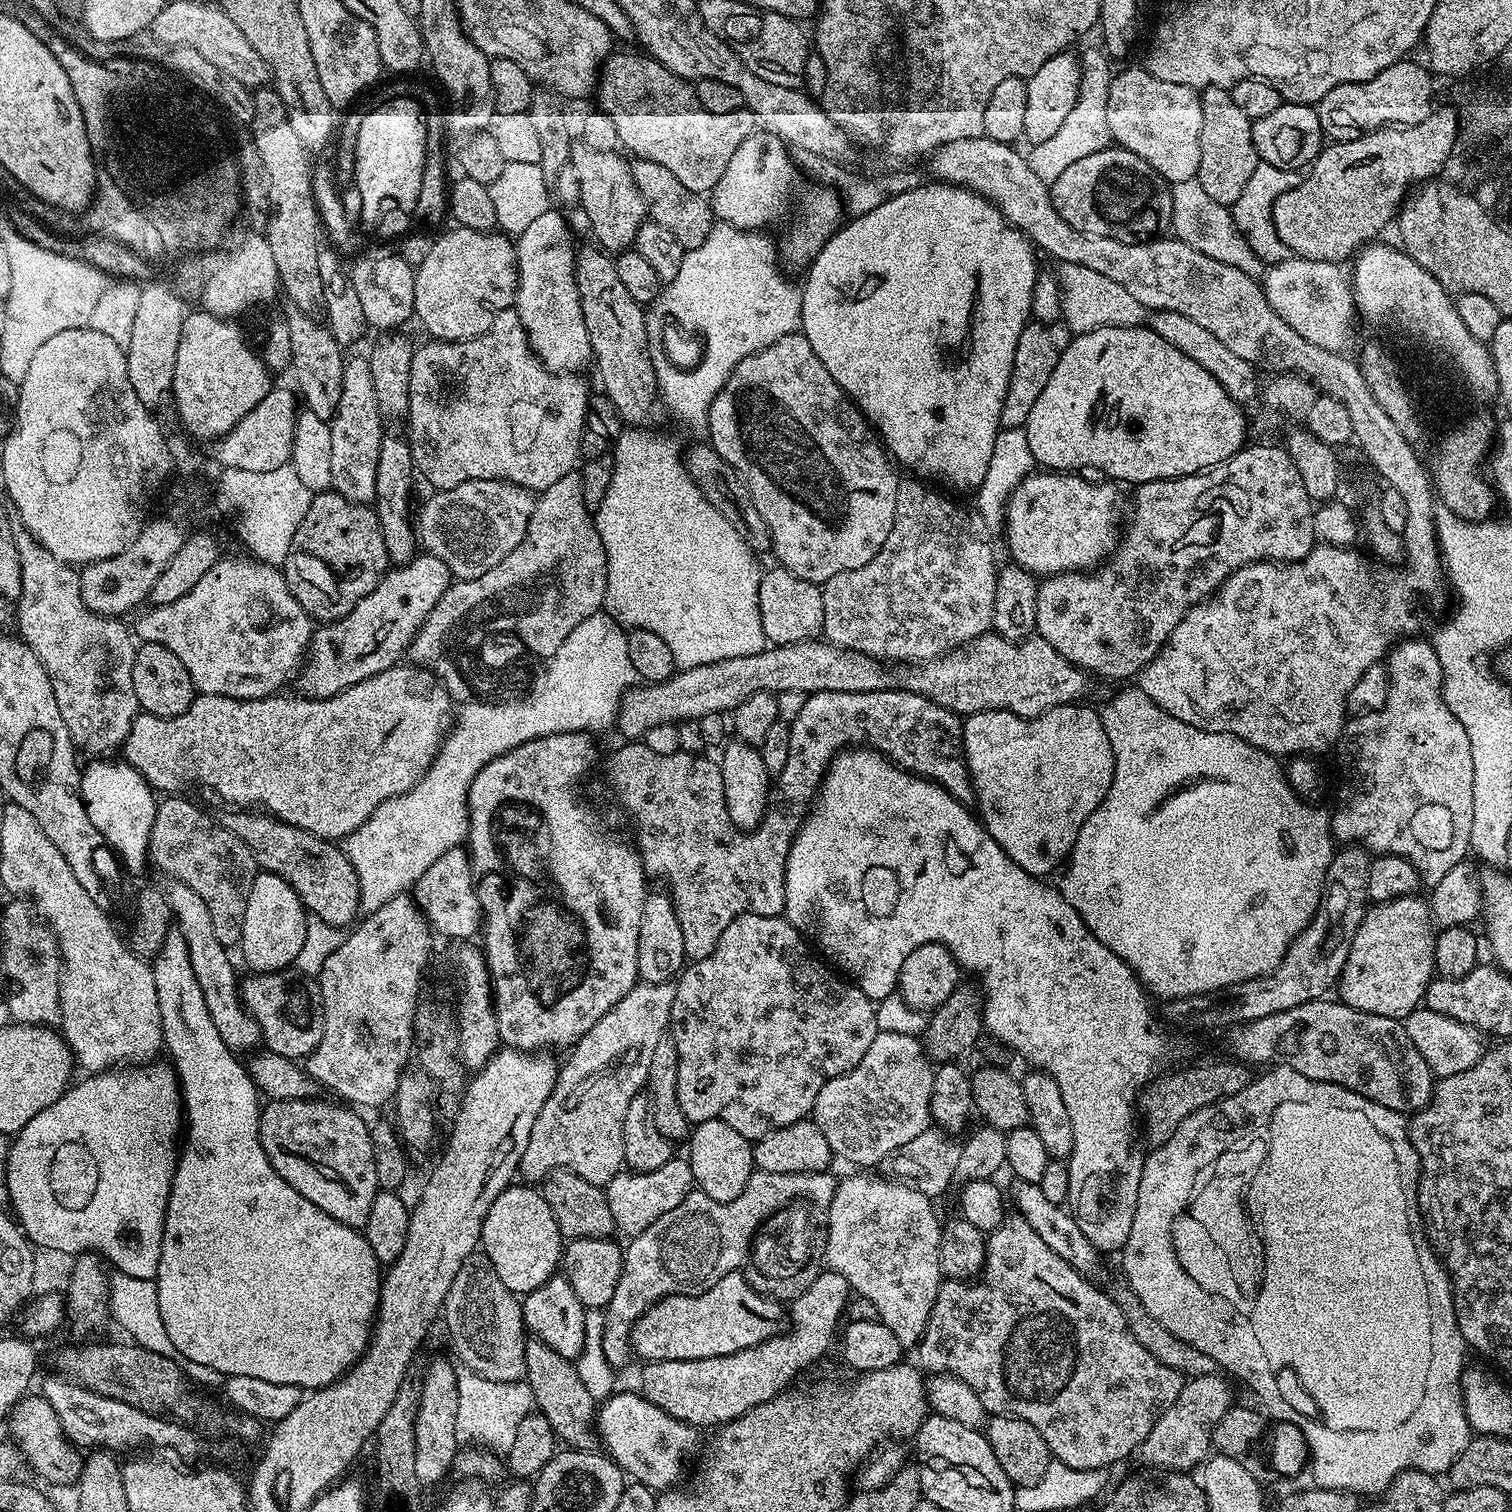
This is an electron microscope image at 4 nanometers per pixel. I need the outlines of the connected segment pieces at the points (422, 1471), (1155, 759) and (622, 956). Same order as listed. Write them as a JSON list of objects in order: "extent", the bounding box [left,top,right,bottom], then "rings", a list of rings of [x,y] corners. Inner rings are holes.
[{"extent":[414,1360,460,1485],"rings":[[[432,1360],[424,1368],[422,1398],[419,1400],[418,1418],[415,1420],[414,1468],[416,1479],[421,1485],[434,1484],[450,1472],[460,1449],[457,1430],[457,1365],[449,1360]]]},{"extent":[1058,686,1334,1001],"rings":[[[1139,686],[1122,689],[1105,708],[1099,709],[1099,714],[1102,726],[1110,738],[1110,746],[1114,750],[1114,762],[1116,763],[1114,778],[1110,782],[1110,790],[1106,794],[1106,798],[1096,807],[1094,814],[1090,814],[1090,818],[1086,818],[1066,861],[1066,867],[1063,869],[1063,872],[1065,871],[1064,881],[1059,881],[1058,884],[1066,902],[1070,902],[1070,906],[1074,906],[1074,910],[1078,910],[1078,914],[1084,919],[1086,926],[1109,950],[1116,952],[1118,958],[1122,958],[1131,966],[1134,974],[1153,997],[1164,996],[1165,1001],[1170,1001],[1176,1000],[1179,996],[1198,996],[1202,992],[1218,992],[1221,988],[1231,984],[1237,984],[1243,980],[1257,980],[1259,976],[1268,975],[1279,966],[1281,960],[1284,959],[1286,950],[1291,946],[1293,938],[1311,922],[1312,916],[1316,913],[1316,907],[1320,901],[1320,891],[1326,878],[1326,870],[1334,855],[1334,847],[1332,848],[1334,837],[1329,813],[1323,812],[1320,808],[1311,808],[1310,805],[1300,801],[1303,799],[1291,787],[1287,776],[1285,776],[1283,765],[1277,757],[1245,742],[1244,739],[1230,735],[1228,732],[1207,732],[1174,718],[1166,710],[1159,708]],[[1198,774],[1224,776],[1225,779],[1232,779],[1233,782],[1242,785],[1246,785],[1248,782],[1260,782],[1260,784],[1250,786],[1248,792],[1212,792],[1212,788],[1208,788],[1208,792],[1204,792],[1204,784],[1202,783],[1204,776],[1198,776]],[[1252,794],[1258,796],[1262,802],[1266,802],[1266,812],[1262,812],[1262,816],[1260,816],[1262,826],[1258,826],[1258,832],[1246,832],[1250,838],[1238,840],[1238,846],[1240,846],[1238,850],[1244,850],[1244,846],[1248,846],[1248,844],[1256,844],[1256,846],[1262,846],[1262,854],[1258,854],[1258,856],[1224,856],[1224,860],[1220,860],[1220,862],[1214,862],[1212,856],[1210,856],[1210,860],[1208,858],[1204,860],[1204,856],[1198,856],[1196,858],[1198,862],[1178,862],[1180,858],[1176,858],[1176,852],[1172,850],[1170,840],[1164,836],[1158,838],[1160,832],[1154,830],[1148,822],[1148,812],[1152,810],[1152,804],[1160,798],[1161,802],[1156,804],[1156,808],[1162,807],[1162,810],[1164,808],[1200,808],[1200,816],[1208,816],[1208,820],[1212,820],[1212,816],[1216,816],[1216,820],[1220,820],[1220,816],[1228,816],[1228,824],[1236,824],[1236,828],[1244,828],[1244,824],[1248,824],[1248,820],[1244,820],[1244,816],[1240,816],[1240,812],[1236,812],[1236,820],[1232,820],[1232,812],[1228,812],[1228,808],[1252,808],[1252,804],[1240,804],[1240,800],[1252,800]],[[1290,836],[1296,842],[1292,854],[1290,854],[1290,844],[1282,846],[1282,842],[1290,842]]]},{"extent":[466,732,646,1054],"rings":[[[567,732],[566,734],[552,734],[536,738],[530,742],[524,742],[522,746],[518,746],[514,750],[494,758],[486,766],[482,766],[482,770],[474,777],[472,785],[468,788],[468,835],[466,837],[466,848],[470,853],[472,874],[476,882],[476,893],[478,894],[478,902],[480,903],[480,911],[482,913],[482,937],[484,936],[482,951],[485,960],[488,961],[488,970],[494,981],[494,1007],[496,1009],[496,1021],[498,1022],[501,1041],[507,1047],[514,1048],[518,1052],[536,1054],[541,1050],[556,1050],[552,1048],[571,1049],[584,1037],[586,1030],[590,1030],[590,1026],[594,1026],[594,1022],[598,1022],[598,1018],[602,1018],[611,1008],[618,1006],[618,1002],[622,1002],[624,995],[638,983],[636,975],[638,970],[638,926],[642,926],[642,906],[644,905],[644,897],[646,895],[646,889],[644,889],[644,883],[646,883],[644,861],[640,859],[640,853],[636,851],[635,847],[629,841],[627,844],[626,841],[620,840],[618,833],[611,832],[608,829],[607,822],[580,797],[580,779],[596,764],[596,744],[592,740],[595,739],[586,732]]]}]

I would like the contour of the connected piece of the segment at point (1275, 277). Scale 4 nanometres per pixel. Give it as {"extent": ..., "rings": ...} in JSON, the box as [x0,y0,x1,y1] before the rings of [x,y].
{"extent":[1262,258,1358,352],"rings":[[[1289,258],[1281,264],[1271,265],[1263,273],[1262,287],[1273,310],[1282,318],[1286,318],[1286,322],[1290,322],[1290,326],[1298,330],[1302,338],[1306,338],[1306,342],[1314,342],[1314,346],[1322,346],[1331,352],[1345,351],[1344,347],[1352,340],[1352,319],[1355,321],[1358,313],[1356,301],[1352,298],[1349,273],[1341,265],[1334,262]]]}

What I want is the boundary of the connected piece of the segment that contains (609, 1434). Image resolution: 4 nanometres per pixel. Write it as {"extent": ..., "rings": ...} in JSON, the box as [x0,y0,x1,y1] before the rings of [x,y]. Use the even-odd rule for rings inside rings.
{"extent":[594,1390,697,1490],"rings":[[[620,1390],[603,1401],[599,1405],[594,1427],[598,1433],[599,1443],[601,1445],[604,1443],[608,1447],[605,1448],[607,1455],[615,1460],[618,1467],[624,1469],[635,1483],[645,1484],[653,1490],[667,1490],[673,1487],[679,1481],[676,1479],[684,1472],[684,1463],[692,1455],[694,1455],[693,1457],[697,1455],[697,1429],[690,1424],[684,1424],[682,1421],[674,1419],[670,1414],[666,1414],[666,1410],[654,1406],[654,1402],[650,1402],[636,1390],[633,1392]]]}

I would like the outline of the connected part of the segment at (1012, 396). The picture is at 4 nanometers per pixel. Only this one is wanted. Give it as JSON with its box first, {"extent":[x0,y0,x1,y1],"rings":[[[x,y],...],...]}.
{"extent":[1001,322,1073,428],"rings":[[[1029,322],[1024,327],[1024,333],[1018,338],[1018,350],[1014,350],[1014,370],[1010,374],[1006,402],[1002,402],[1001,428],[1023,428],[1030,418],[1030,410],[1034,410],[1034,402],[1038,402],[1038,394],[1046,390],[1046,382],[1050,382],[1050,374],[1054,374],[1054,366],[1058,366],[1058,358],[1062,358],[1062,350],[1066,350],[1072,337],[1073,333],[1068,331],[1067,324],[1063,322]]]}

